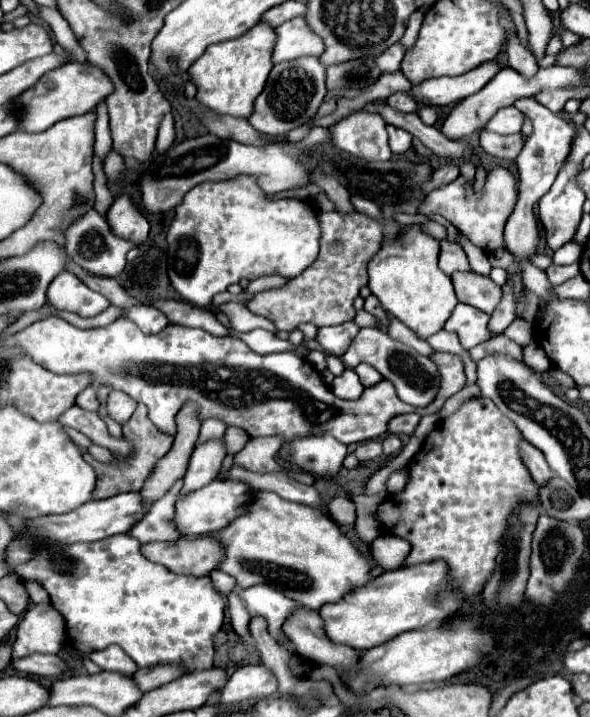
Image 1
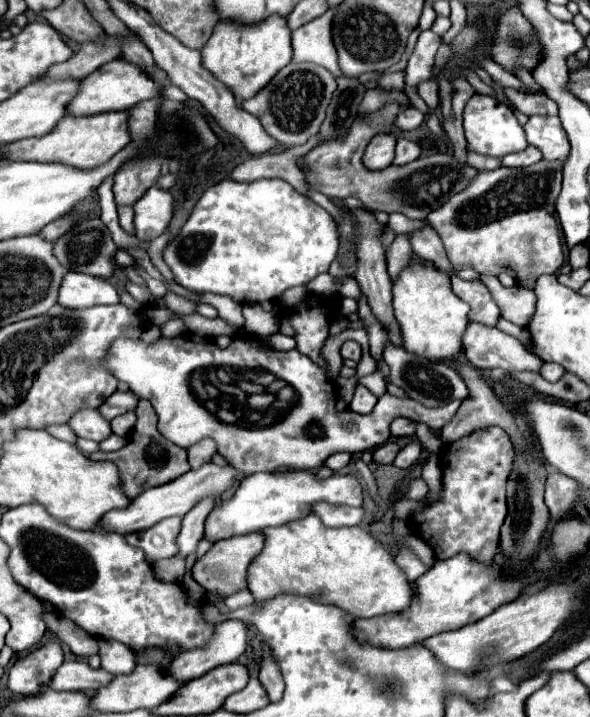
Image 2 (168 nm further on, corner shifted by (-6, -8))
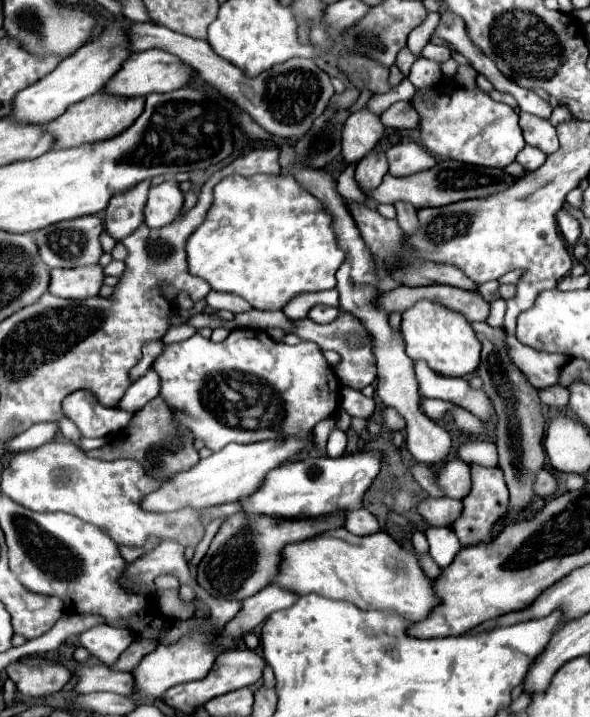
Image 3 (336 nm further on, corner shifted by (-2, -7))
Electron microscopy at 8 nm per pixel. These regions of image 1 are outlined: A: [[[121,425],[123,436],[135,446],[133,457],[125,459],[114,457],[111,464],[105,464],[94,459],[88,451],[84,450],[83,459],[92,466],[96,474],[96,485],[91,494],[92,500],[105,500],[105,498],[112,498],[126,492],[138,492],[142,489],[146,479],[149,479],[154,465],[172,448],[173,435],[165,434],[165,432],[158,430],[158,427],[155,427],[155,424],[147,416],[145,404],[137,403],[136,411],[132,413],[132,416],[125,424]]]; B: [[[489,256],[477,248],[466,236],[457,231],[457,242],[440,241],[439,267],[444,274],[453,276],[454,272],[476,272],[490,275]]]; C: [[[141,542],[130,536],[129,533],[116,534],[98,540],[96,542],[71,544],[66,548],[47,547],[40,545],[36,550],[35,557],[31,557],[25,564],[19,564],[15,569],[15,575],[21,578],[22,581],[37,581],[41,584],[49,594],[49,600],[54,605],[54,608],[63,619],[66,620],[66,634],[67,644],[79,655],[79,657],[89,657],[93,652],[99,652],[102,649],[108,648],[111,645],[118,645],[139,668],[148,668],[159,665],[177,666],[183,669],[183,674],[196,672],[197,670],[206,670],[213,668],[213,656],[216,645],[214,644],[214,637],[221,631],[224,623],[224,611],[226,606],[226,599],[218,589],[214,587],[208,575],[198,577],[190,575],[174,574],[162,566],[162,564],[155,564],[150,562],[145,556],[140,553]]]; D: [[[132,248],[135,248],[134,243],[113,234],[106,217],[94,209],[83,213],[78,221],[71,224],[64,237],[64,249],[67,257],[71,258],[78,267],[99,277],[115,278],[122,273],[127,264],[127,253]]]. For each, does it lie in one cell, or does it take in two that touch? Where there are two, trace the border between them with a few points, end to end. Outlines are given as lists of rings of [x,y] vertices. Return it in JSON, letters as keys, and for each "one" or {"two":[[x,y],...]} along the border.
{"A":"one","B":{"two":[[456,243],[463,249],[472,270]]},"C":"one","D":"one"}

